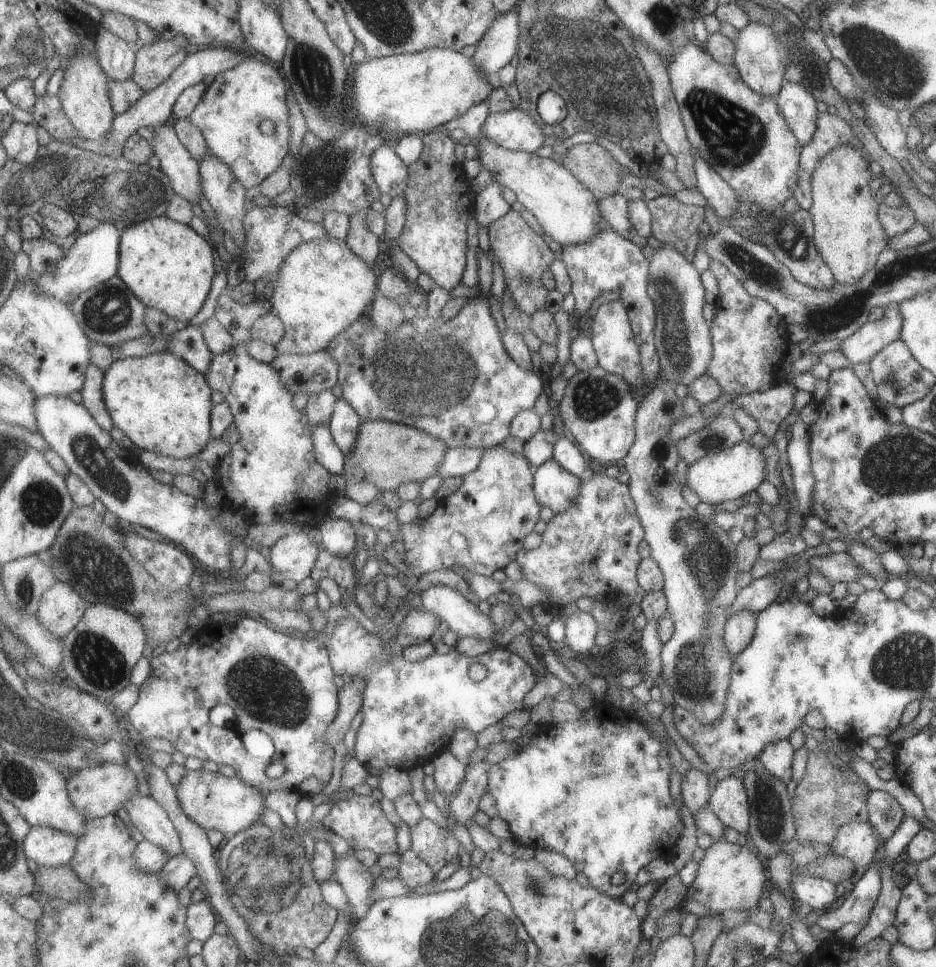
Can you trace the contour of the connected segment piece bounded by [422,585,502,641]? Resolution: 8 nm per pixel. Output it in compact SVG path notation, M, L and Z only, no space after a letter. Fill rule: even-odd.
M433 585L422 594L423 608L437 613L459 637L481 637L495 641L499 630L491 615L483 614L479 606L450 585Z

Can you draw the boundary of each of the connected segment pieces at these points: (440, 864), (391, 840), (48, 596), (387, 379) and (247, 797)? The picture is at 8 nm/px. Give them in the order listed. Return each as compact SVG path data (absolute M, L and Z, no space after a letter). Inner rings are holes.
M423 817L412 826L412 849L431 865L435 872L459 859L461 842L451 828L443 828L437 822Z
M351 795L335 804L331 812L322 820L323 826L334 830L339 836L357 850L372 850L375 854L396 852L399 854L398 828L385 814L382 802L370 795Z
M57 579L42 596L37 615L43 626L58 639L63 639L85 616L89 603L72 584Z
M490 290L486 293L485 297L480 294L468 299L456 317L449 320L444 320L442 317L434 319L425 316L422 313L416 314L410 322L404 322L399 329L393 334L387 334L380 329L377 329L374 323L370 320L369 316L364 317L357 322L354 322L348 328L348 333L334 338L327 350L339 361L340 373L339 383L342 384L344 396L352 405L355 410L367 421L376 420L390 420L396 423L409 425L412 427L420 428L427 431L429 434L443 439L448 449L456 449L459 447L473 447L476 449L490 449L491 447L502 445L509 435L512 434L512 422L522 410L534 409L539 396L545 390L545 381L533 370L527 370L519 366L518 362L507 352L502 333L499 332L499 326L493 318L493 310L491 310L491 293Z
M205 769L188 770L184 779L174 786L181 808L185 814L200 824L206 830L217 829L223 831L228 837L236 835L255 823L261 821L263 809L269 809L263 804L265 794L258 792L254 786L243 782L237 775L227 777L221 773L213 773Z

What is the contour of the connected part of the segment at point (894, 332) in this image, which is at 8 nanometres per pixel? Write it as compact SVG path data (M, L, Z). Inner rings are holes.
M887 305L878 320L866 321L851 336L841 339L837 349L850 365L868 363L881 347L899 339L901 315L898 306Z

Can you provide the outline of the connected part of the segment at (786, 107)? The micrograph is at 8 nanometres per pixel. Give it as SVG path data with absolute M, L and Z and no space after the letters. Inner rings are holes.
M783 80L774 97L779 112L800 142L807 143L816 127L816 100L800 84Z

